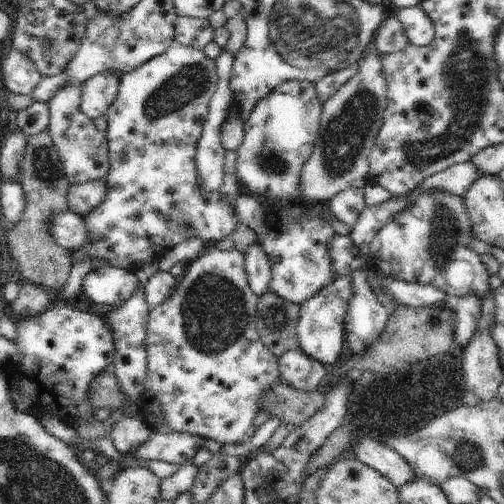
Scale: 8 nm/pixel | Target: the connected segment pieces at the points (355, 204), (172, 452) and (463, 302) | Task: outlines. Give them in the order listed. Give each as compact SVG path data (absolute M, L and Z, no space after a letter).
M354 186L340 191L328 202L328 207L331 214L336 216L340 222L353 227L366 207L364 187Z
M153 432L133 454L136 460L164 460L181 467L192 461L207 442L206 438L192 434L163 435Z
M474 294L459 296L458 302L456 302L455 312L458 321L454 329L454 339L464 349L472 342L472 336L478 328L482 303L483 299Z

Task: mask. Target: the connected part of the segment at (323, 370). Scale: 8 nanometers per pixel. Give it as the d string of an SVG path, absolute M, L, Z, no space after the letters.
M300 347L288 350L278 359L280 380L298 394L321 389L322 378L330 371L322 362L306 356Z

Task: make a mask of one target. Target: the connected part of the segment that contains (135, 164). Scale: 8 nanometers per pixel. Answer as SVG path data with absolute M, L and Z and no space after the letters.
M176 39L170 44L168 50L165 50L162 54L151 58L146 64L138 66L136 70L121 75L118 96L116 96L116 100L112 102L105 114L106 118L108 118L108 126L105 135L106 140L108 140L108 148L110 151L110 170L107 176L108 194L106 194L106 200L104 200L98 208L94 208L90 214L85 216L86 230L88 230L88 232L86 232L86 234L88 234L86 238L88 238L88 240L84 242L84 246L82 246L80 250L71 252L72 256L70 256L70 258L72 258L72 266L86 258L102 259L104 260L104 264L100 268L103 266L111 266L135 273L143 263L157 261L164 256L167 250L174 248L177 244L182 244L182 242L188 240L188 238L202 238L204 242L212 242L215 244L230 237L232 232L236 230L236 224L238 224L240 220L234 204L228 204L228 202L222 198L222 194L220 194L219 190L216 190L216 192L204 192L204 190L198 186L195 152L198 139L203 131L204 122L206 122L209 100L212 98L217 87L217 80L218 73L215 60L206 56L203 50L181 45Z

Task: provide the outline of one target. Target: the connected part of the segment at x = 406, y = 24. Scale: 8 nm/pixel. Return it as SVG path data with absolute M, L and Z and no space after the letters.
M419 5L400 8L395 13L410 43L424 47L432 42L435 34L434 23Z

